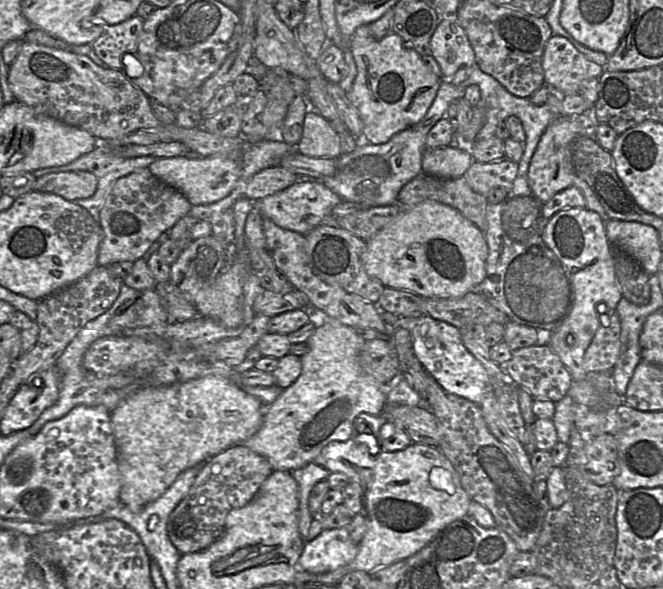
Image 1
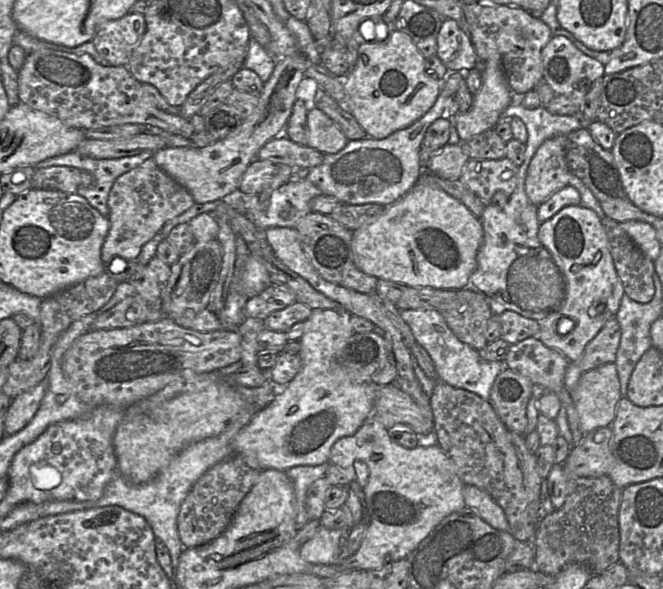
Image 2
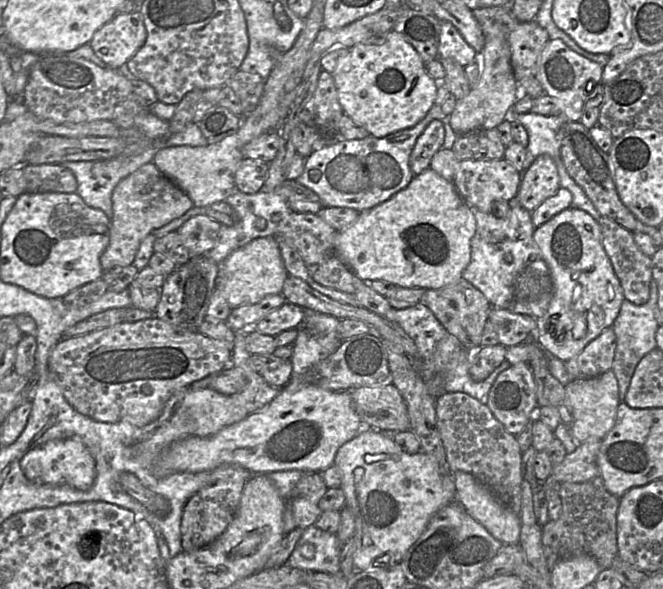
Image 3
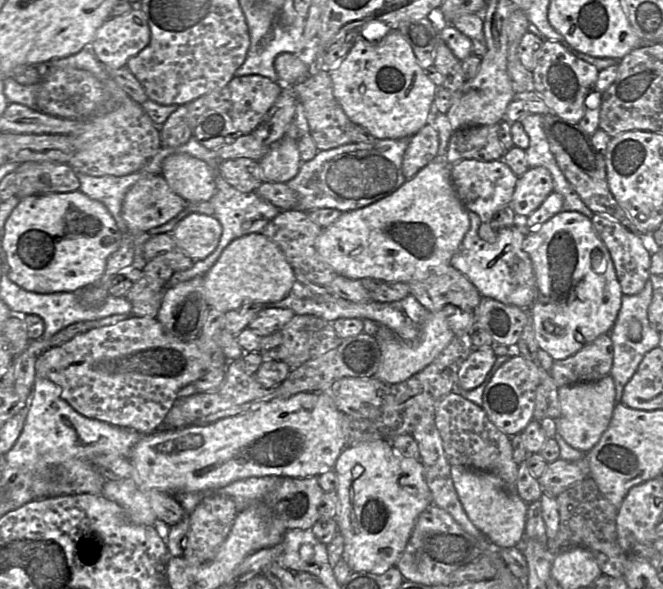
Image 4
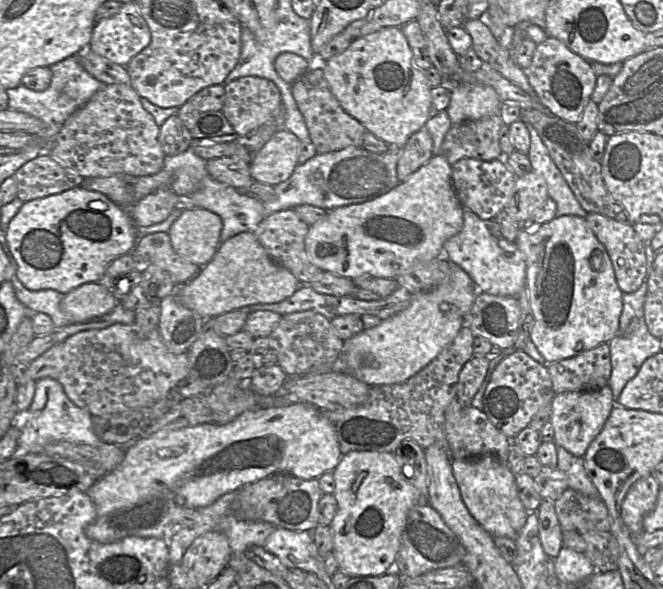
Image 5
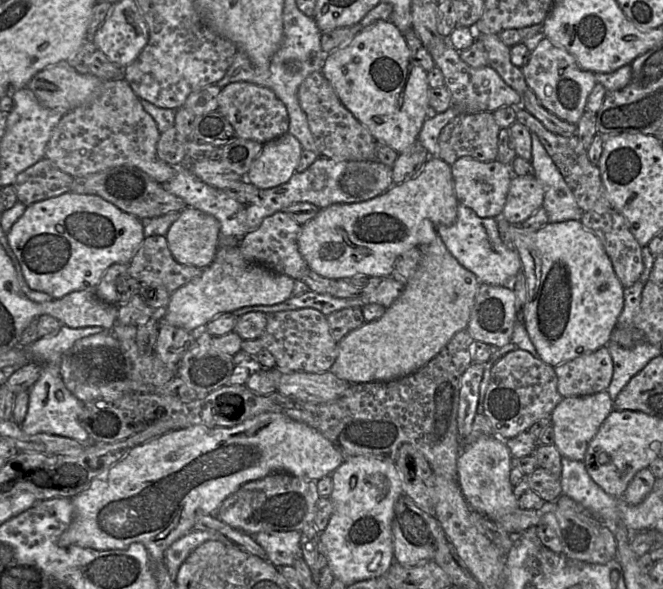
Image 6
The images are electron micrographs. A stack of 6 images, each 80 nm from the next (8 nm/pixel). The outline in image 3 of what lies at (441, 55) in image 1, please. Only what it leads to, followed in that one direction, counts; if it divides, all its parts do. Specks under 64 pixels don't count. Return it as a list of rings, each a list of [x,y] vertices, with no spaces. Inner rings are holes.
[[[442,22],[437,59],[452,58],[465,67],[476,61],[476,54],[452,23]]]

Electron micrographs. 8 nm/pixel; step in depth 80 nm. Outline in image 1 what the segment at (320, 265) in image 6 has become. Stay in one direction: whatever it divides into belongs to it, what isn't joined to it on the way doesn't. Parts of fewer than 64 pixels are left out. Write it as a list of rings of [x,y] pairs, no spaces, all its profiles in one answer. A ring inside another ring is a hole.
[[[434,200],[406,208],[367,242],[362,254],[366,273],[385,287],[410,291],[422,298],[453,299],[472,292],[486,276],[489,250],[484,233],[455,208]]]

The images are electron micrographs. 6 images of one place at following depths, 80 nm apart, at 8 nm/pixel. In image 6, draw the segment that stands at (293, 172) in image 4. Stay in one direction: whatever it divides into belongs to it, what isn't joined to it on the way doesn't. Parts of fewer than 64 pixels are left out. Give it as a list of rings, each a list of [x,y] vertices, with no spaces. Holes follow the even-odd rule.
[[[290,133],[266,144],[253,161],[246,180],[258,189],[270,189],[287,182],[296,172],[302,145]]]

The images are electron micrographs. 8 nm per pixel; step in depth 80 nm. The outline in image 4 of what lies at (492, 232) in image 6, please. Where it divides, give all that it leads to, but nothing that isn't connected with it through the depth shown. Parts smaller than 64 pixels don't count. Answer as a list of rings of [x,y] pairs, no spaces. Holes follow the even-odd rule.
[[[468,211],[470,228],[465,234],[451,264],[458,269],[478,289],[483,297],[495,299],[507,305],[529,309],[535,300],[536,278],[532,261],[523,249],[523,242],[531,229],[526,226],[527,217],[519,217],[519,222],[511,227],[495,228],[496,241],[489,243],[480,238],[478,231],[482,224],[479,215]]]

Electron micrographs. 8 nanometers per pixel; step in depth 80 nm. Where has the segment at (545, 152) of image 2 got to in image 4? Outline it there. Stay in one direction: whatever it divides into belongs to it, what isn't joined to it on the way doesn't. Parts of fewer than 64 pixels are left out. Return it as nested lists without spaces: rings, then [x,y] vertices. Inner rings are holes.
[[[543,166],[529,167],[518,177],[511,207],[520,217],[528,217],[554,191],[553,178]]]

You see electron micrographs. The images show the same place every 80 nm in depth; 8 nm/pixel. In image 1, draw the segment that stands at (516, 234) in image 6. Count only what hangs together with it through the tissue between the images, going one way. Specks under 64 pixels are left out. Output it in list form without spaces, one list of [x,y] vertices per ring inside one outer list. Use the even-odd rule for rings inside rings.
[[[586,207],[563,209],[549,219],[542,238],[566,269],[572,289],[571,310],[563,323],[551,332],[548,345],[568,368],[573,381],[581,381],[588,376],[583,367],[585,352],[602,324],[603,317],[616,311],[622,298],[612,245],[606,235],[606,222],[597,212]],[[568,336],[574,339],[572,345],[566,343]]]

